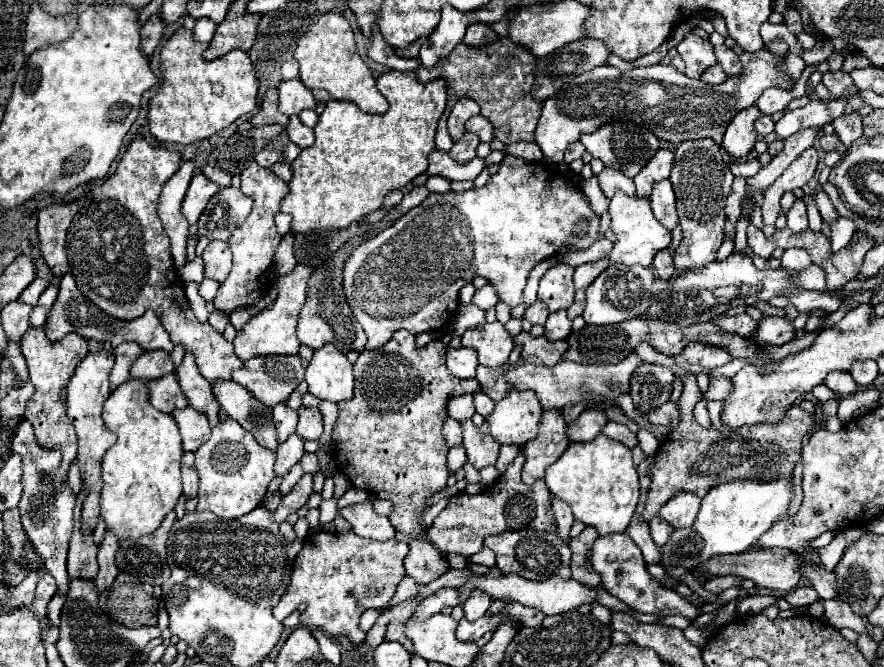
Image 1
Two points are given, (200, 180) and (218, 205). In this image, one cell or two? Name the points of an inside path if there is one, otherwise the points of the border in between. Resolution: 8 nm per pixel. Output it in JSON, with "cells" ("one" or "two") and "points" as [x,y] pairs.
{"cells":"two","points":[[197,223],[204,209],[206,209],[208,201],[221,188]]}

